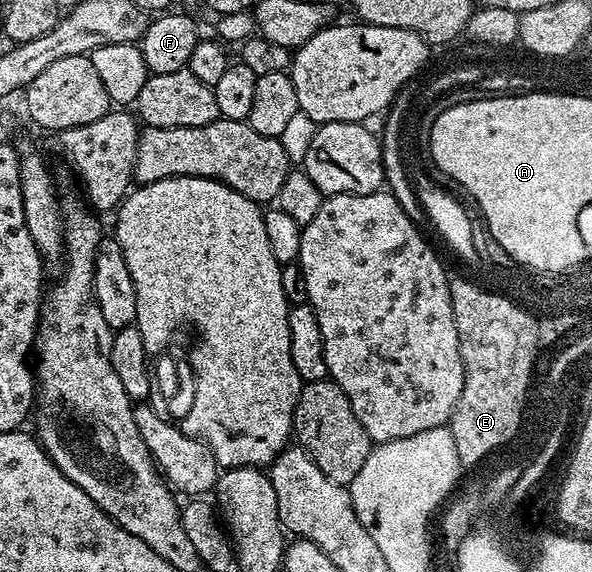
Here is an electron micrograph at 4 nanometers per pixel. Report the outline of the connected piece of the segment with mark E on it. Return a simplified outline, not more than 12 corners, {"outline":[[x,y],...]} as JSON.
{"outline":[[450,277],[464,367],[448,422],[475,461],[514,433],[531,317]]}

